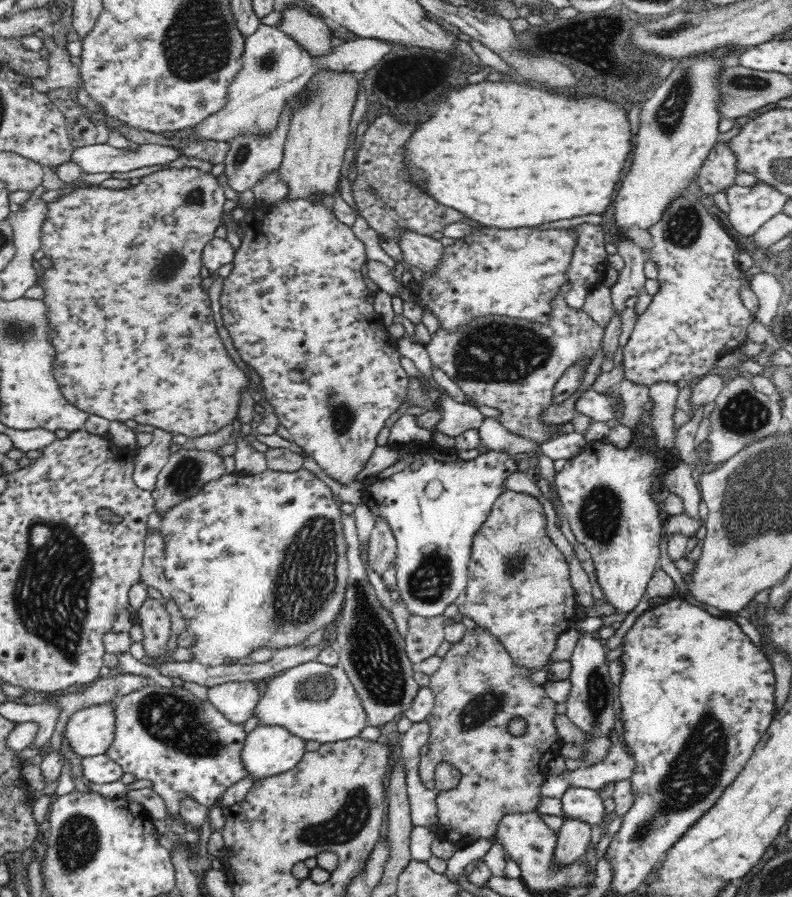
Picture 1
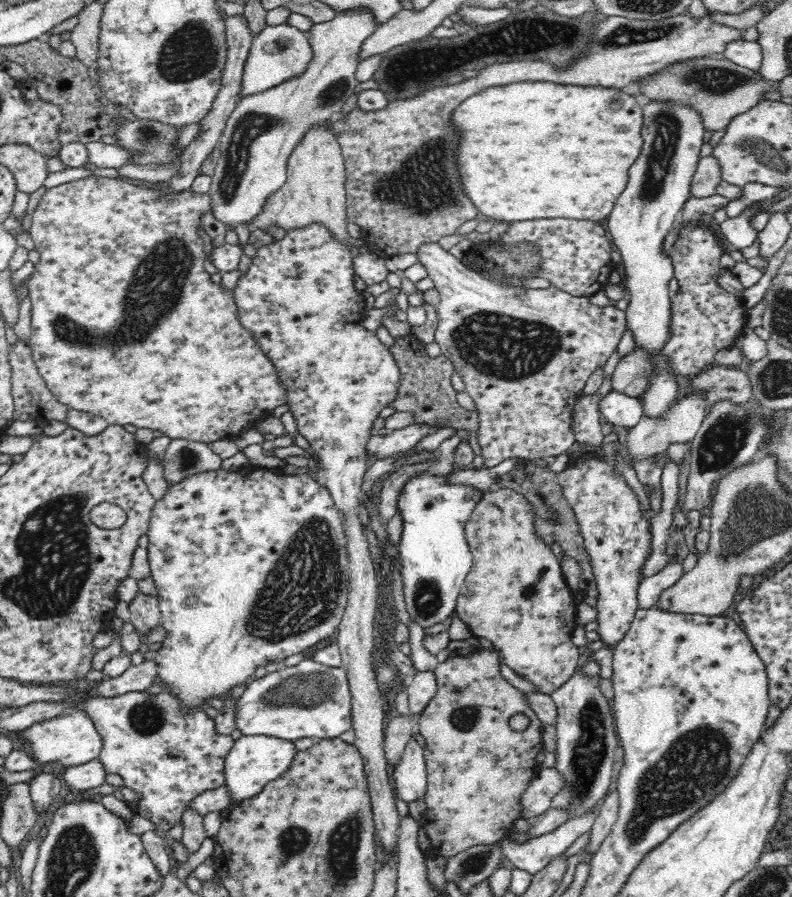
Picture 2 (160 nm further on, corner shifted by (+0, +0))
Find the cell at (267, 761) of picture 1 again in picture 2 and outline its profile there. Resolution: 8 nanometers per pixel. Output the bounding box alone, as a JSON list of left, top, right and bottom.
[224,735,296,804]

